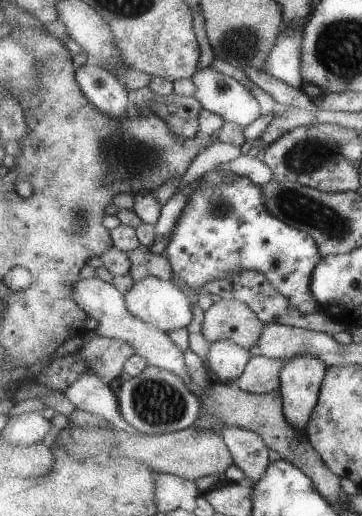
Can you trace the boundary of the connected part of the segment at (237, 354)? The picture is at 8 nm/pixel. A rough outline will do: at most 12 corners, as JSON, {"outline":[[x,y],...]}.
{"outline":[[234,341],[210,344],[215,381],[231,386],[255,355]]}

